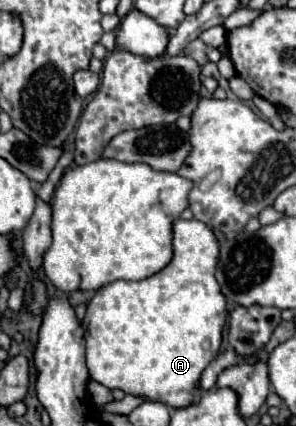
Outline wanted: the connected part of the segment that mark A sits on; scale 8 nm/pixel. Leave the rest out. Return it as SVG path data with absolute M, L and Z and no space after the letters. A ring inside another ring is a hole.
M177 219L175 251L165 269L135 283L113 281L101 287L83 319L91 379L175 409L199 401L199 377L217 357L227 319L225 297L215 281L217 257L219 243L205 223Z

